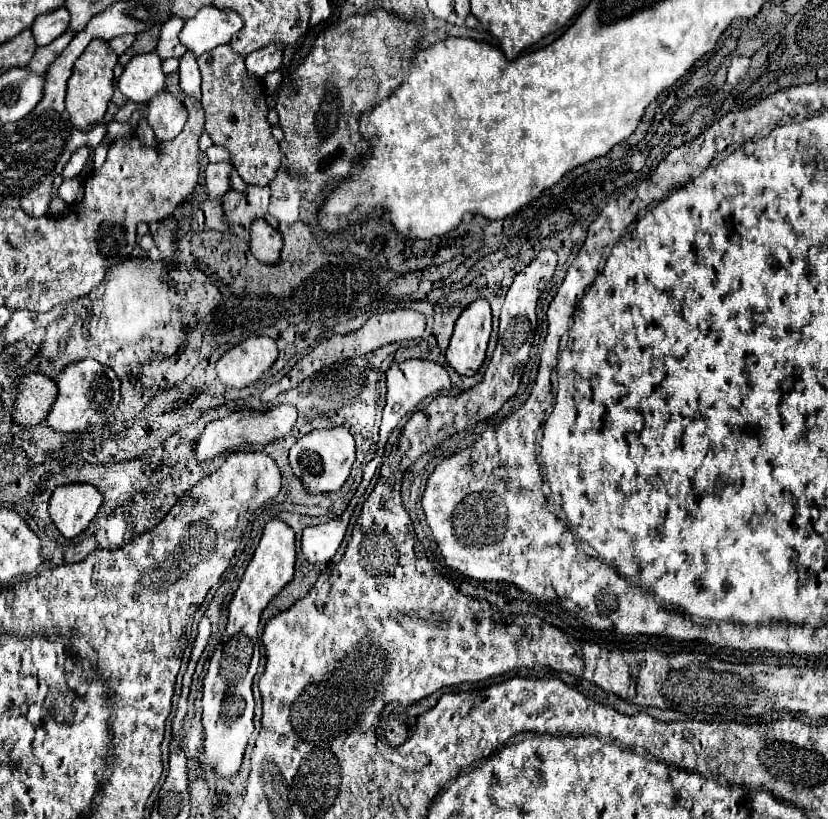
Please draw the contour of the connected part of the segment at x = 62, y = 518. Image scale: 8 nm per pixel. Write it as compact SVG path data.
M64 485L50 497L50 517L56 529L74 539L86 531L102 505L102 495L92 485Z

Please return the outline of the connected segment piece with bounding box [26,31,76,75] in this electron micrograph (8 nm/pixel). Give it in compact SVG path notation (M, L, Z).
M66 31L64 35L60 35L58 39L54 39L50 45L44 45L44 47L38 47L36 49L36 55L32 57L32 61L28 63L26 69L34 71L34 73L40 73L44 75L50 67L50 63L54 63L54 59L58 59L58 55L68 47L68 43L74 39L76 31Z

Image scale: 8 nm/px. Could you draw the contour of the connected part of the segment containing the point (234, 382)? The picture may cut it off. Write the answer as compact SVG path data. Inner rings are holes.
M250 337L230 349L218 363L218 379L226 387L244 389L256 383L278 359L278 349L270 337Z

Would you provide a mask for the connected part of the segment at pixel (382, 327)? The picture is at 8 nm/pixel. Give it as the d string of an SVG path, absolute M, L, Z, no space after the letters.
M396 309L396 311L390 311L390 313L380 313L380 315L374 315L366 321L366 325L354 333L348 333L348 335L332 335L330 339L322 341L312 353L308 353L306 357L302 357L294 369L280 379L280 383L264 389L262 393L262 401L272 401L276 399L280 393L286 393L294 387L298 387L302 381L314 377L322 367L328 367L328 365L334 365L338 361L344 361L344 359L352 359L352 357L360 357L360 355L366 355L370 351L376 351L388 343L398 343L398 341L408 341L408 339L420 339L422 333L426 329L426 317L418 311L412 311L412 309Z

